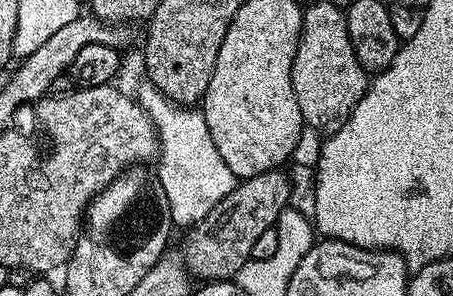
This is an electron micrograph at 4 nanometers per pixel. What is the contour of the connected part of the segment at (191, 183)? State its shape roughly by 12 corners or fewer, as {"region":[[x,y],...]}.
{"region":[[150,82],[158,183],[177,227],[193,227],[238,177],[199,107]]}

